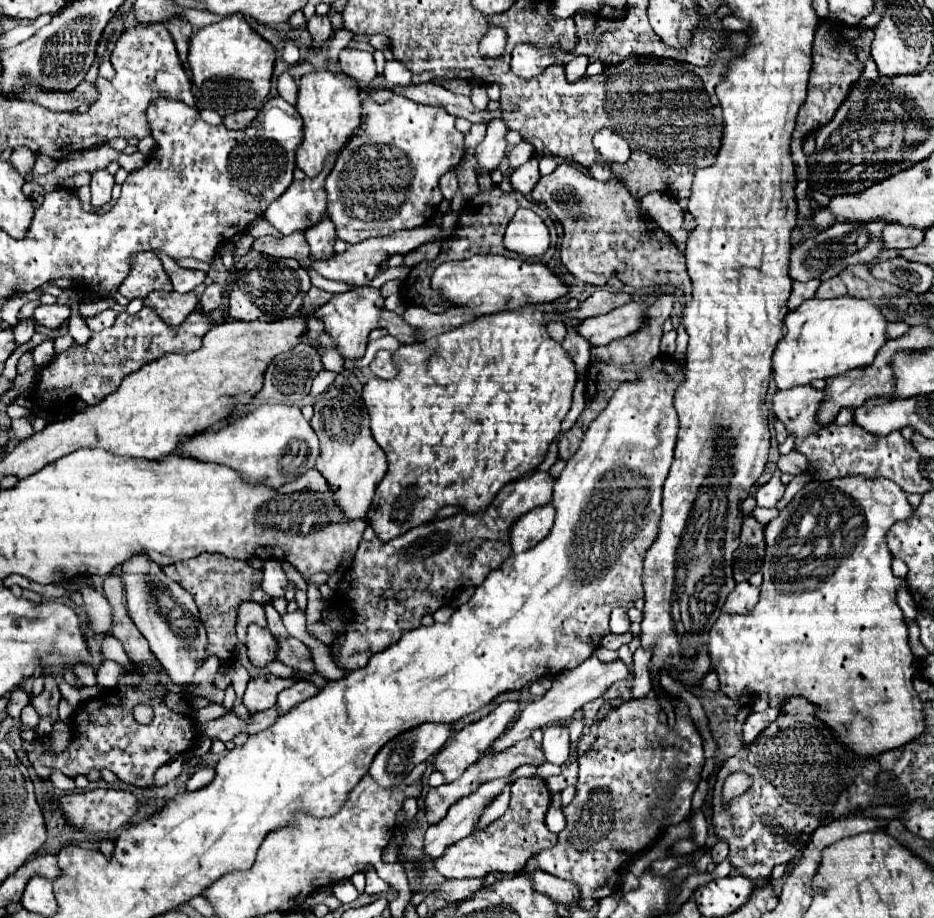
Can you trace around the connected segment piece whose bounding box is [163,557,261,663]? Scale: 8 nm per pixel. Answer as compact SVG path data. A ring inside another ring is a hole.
M193 557L193 559L163 567L163 573L169 575L173 581L177 581L181 587L185 587L193 595L201 611L201 621L207 627L207 657L217 655L221 663L231 661L235 653L233 649L237 645L237 637L235 637L237 605L245 599L251 599L253 585L261 581L259 571L253 569L247 561L239 561L239 559Z

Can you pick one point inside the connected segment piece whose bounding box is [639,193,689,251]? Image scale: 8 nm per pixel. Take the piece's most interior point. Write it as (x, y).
(659, 207)

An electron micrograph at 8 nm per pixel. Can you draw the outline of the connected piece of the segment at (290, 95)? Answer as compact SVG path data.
M283 71L279 77L277 77L277 93L285 99L285 101L289 101L291 105L295 105L295 101L297 101L297 83L295 83L295 79L287 73L287 71Z

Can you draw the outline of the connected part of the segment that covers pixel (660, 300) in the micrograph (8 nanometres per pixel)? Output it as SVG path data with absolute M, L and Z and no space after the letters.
M663 293L663 295L657 295L655 303L651 305L647 317L647 325L645 329L625 337L625 339L619 339L619 341L613 341L613 347L611 343L609 345L603 345L603 347L593 347L591 349L591 363L589 363L589 371L587 371L587 389L585 389L585 397L587 397L587 405L583 409L583 413L579 415L577 423L587 429L587 425L605 409L605 405L609 403L615 387L621 383L621 381L631 381L635 377L635 373L645 367L645 365L651 365L651 361L659 355L659 341L661 341L661 327L663 327L663 321L669 317L671 309L673 309L673 301L675 301L675 295L673 293Z

